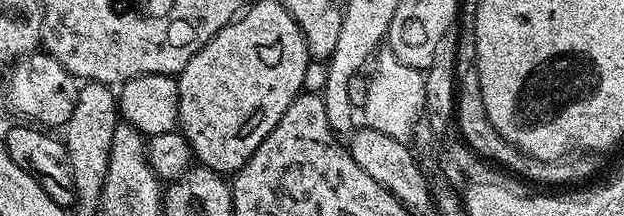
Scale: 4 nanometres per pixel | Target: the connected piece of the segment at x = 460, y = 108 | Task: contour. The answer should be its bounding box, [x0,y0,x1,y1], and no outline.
[455,37,597,189]

